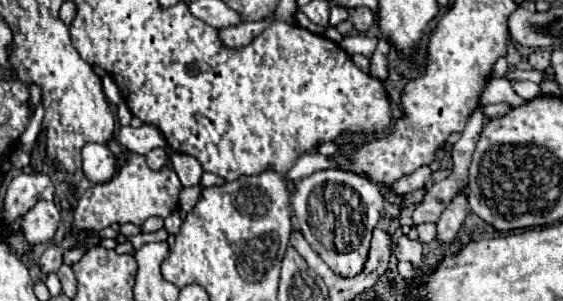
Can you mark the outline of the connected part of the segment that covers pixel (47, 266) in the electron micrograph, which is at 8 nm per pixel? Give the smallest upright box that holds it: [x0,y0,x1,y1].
[40,233,86,275]

